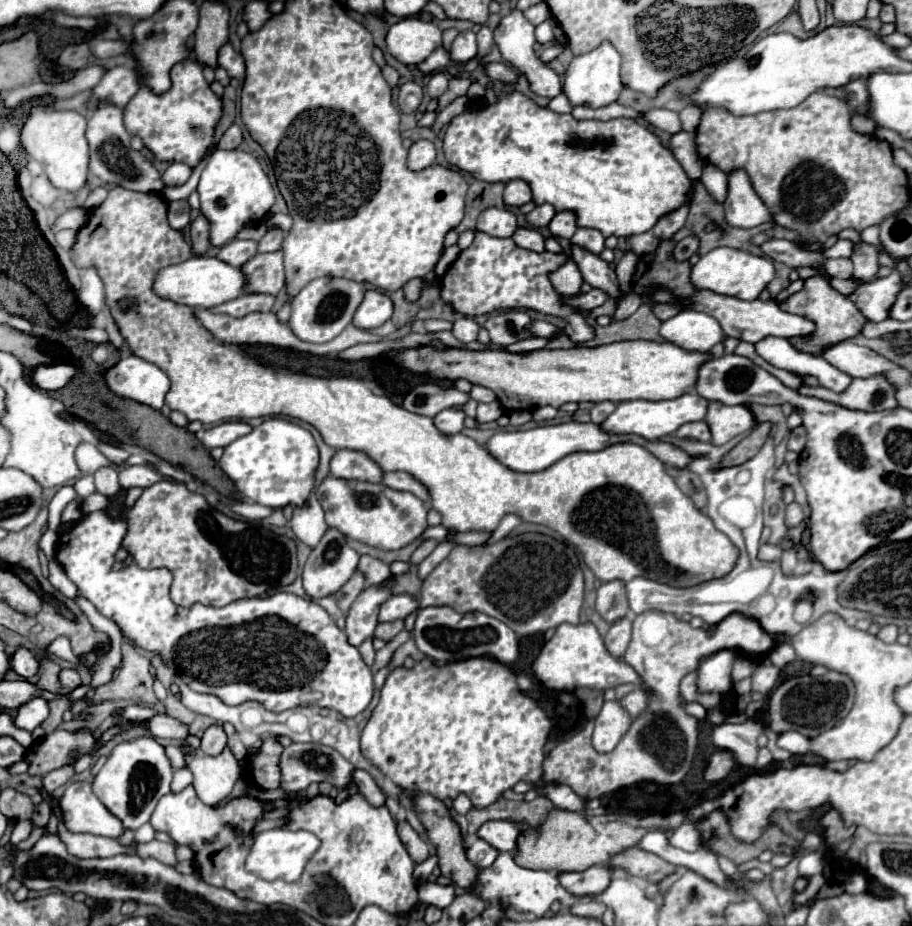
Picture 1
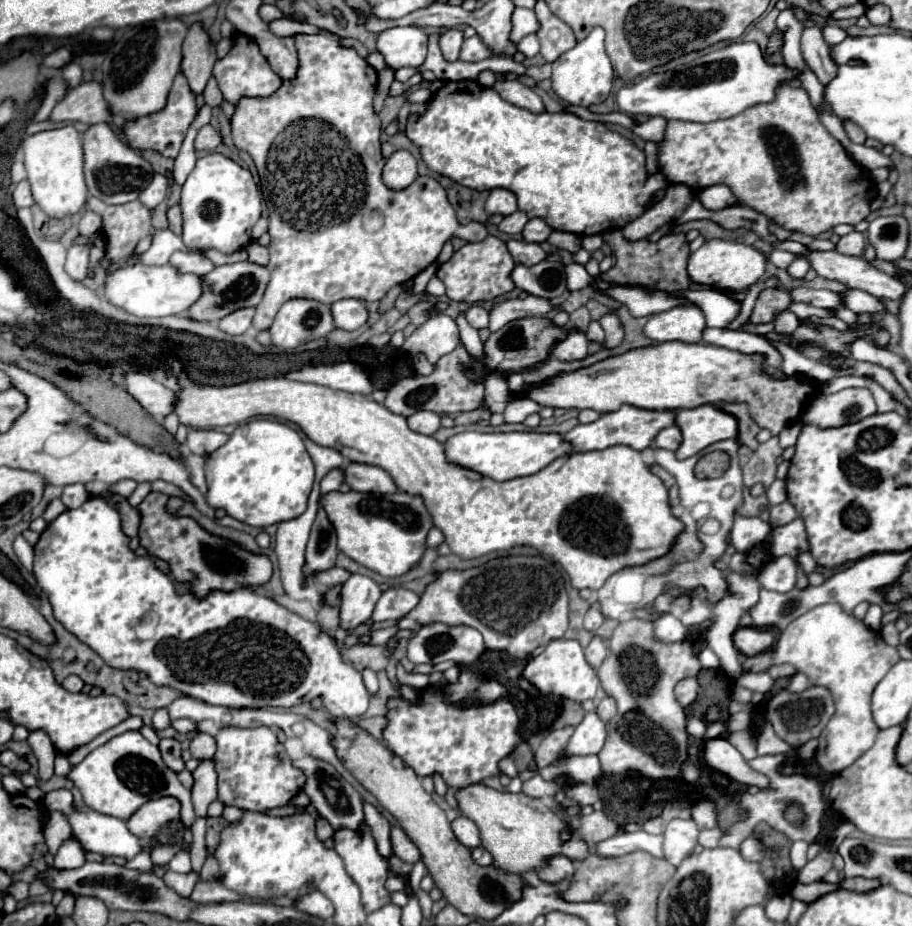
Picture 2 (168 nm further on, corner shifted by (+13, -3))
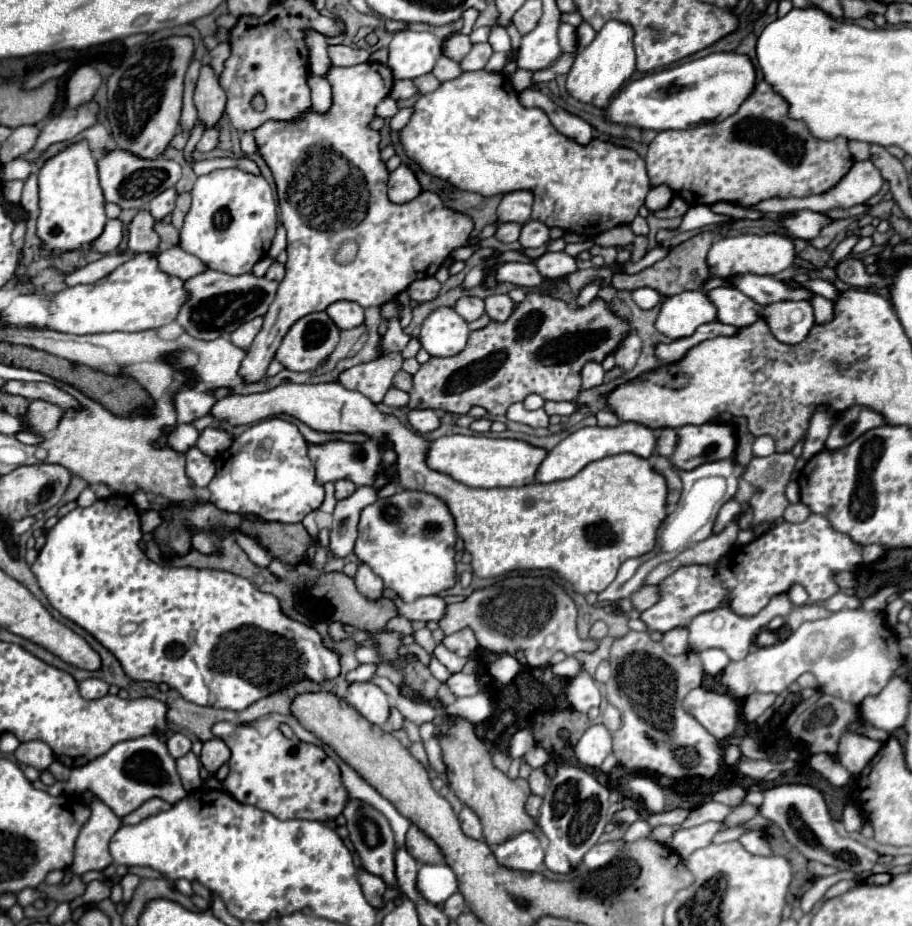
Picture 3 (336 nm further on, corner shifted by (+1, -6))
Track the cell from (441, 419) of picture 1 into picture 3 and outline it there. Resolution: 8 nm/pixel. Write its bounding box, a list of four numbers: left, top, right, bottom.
[409,410,441,436]

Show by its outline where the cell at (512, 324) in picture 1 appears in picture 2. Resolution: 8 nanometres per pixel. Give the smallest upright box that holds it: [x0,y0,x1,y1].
[465,305,489,329]

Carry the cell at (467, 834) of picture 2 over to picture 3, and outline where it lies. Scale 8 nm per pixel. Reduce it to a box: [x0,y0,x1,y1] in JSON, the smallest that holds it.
[459,808,481,840]

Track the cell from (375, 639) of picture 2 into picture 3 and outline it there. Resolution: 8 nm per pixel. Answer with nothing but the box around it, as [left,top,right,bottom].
[413,628,435,650]

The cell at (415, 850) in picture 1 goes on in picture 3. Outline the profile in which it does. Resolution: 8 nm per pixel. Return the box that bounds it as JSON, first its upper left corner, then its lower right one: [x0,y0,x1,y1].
[405,826,443,864]

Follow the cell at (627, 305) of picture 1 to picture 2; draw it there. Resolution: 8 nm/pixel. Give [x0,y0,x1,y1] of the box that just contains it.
[601,313,623,349]

